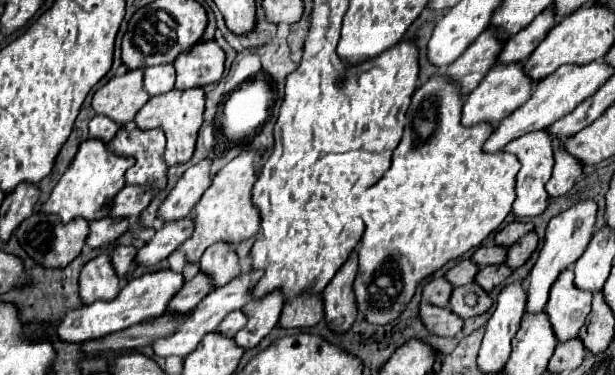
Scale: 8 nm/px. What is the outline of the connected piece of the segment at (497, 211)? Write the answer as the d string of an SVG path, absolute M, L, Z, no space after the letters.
M434 75L430 77L422 87L416 89L416 93L412 95L408 113L406 113L406 125L404 125L404 135L400 145L394 149L392 155L392 165L386 171L386 175L380 177L380 181L374 187L368 187L360 197L358 197L358 215L362 217L362 221L366 223L366 231L362 235L362 247L360 247L360 269L358 269L358 277L354 281L354 293L358 299L358 309L364 313L364 319L376 325L386 325L390 321L394 321L406 307L406 303L412 299L416 285L428 277L430 273L434 273L436 269L440 269L444 263L448 263L450 259L460 257L462 253L466 253L472 247L478 247L492 231L496 231L500 227L500 223L504 221L504 217L512 211L512 203L516 199L514 193L514 181L516 181L516 173L518 173L518 159L512 153L486 153L482 149L482 145L486 143L486 137L494 131L492 125L474 125L470 129L462 127L460 123L460 113L462 113L462 93L458 93L458 85L454 85L454 81L450 81L450 77L442 75Z

